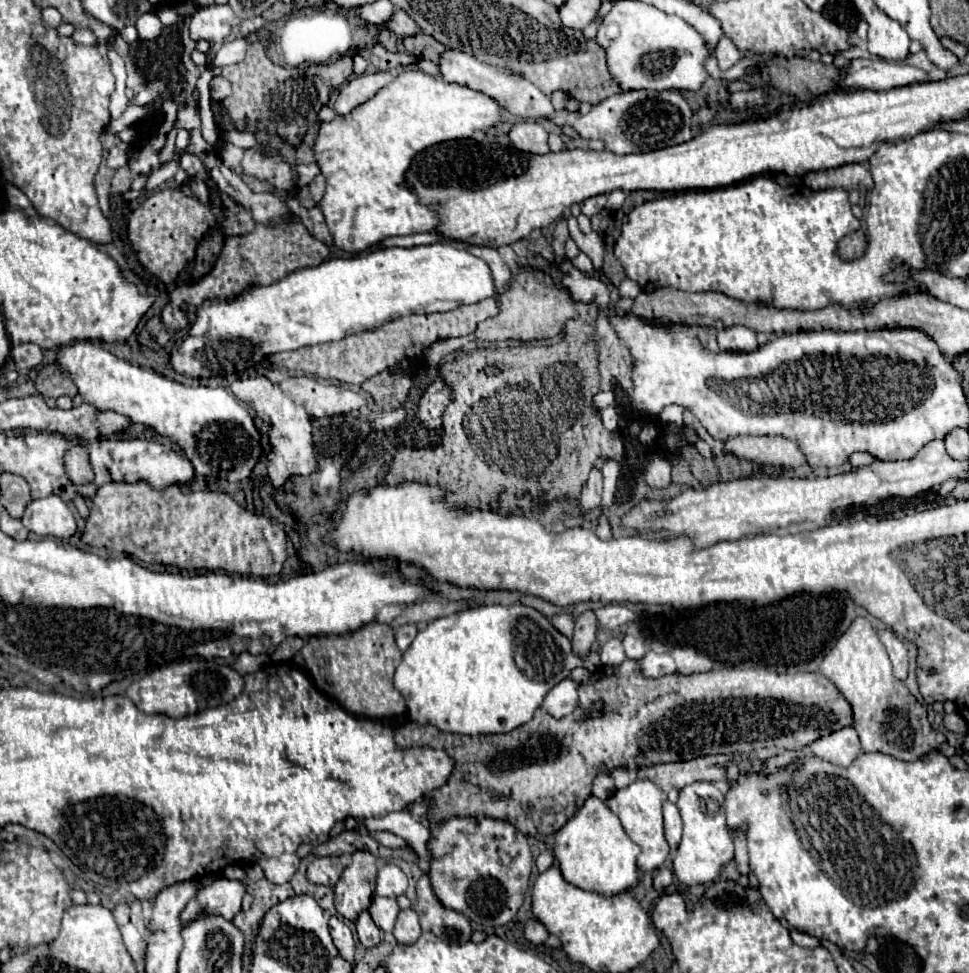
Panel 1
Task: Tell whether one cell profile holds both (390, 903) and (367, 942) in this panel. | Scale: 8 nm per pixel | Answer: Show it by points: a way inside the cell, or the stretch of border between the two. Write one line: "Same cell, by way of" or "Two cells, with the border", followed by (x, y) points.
Two cells, with the border (367, 910), (370, 913), (370, 916), (372, 917), (374, 924), (376, 924), (376, 926), (380, 928), (380, 930), (383, 930), (386, 933), (386, 936)

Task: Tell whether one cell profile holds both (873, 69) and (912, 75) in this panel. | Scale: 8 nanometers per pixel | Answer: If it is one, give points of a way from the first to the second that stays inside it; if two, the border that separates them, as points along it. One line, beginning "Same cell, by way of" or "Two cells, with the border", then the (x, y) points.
Same cell, by way of (890, 71)

